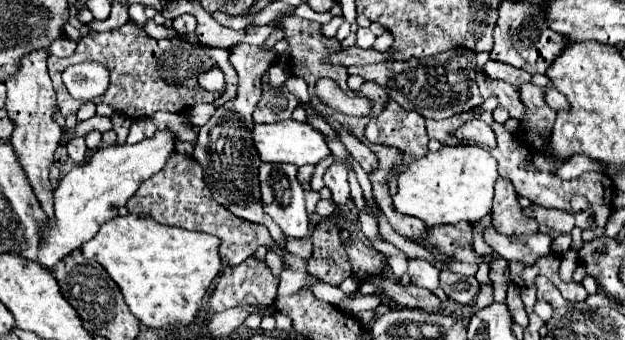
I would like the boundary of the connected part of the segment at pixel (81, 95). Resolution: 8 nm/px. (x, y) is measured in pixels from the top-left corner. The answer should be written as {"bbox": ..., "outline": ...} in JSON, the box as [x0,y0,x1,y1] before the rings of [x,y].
{"bbox":[62,61,110,101],"outline":[[[90,61],[66,67],[62,73],[62,81],[74,99],[90,101],[100,97],[108,89],[110,75],[106,67]]]}

